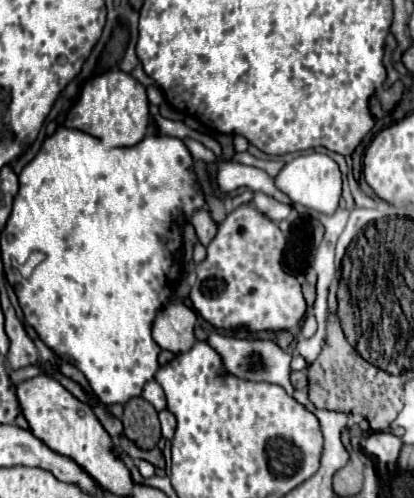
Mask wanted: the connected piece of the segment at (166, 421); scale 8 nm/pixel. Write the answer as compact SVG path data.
M162 409L162 411L158 413L158 417L160 417L160 425L162 425L162 435L164 435L166 439L172 439L174 429L176 429L176 419L174 419L174 415L172 415L168 409Z

